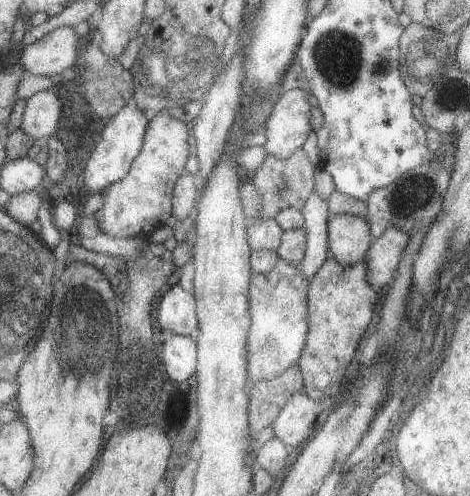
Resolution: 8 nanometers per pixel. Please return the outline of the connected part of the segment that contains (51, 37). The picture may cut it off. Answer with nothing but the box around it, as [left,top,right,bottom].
[16,27,80,77]

